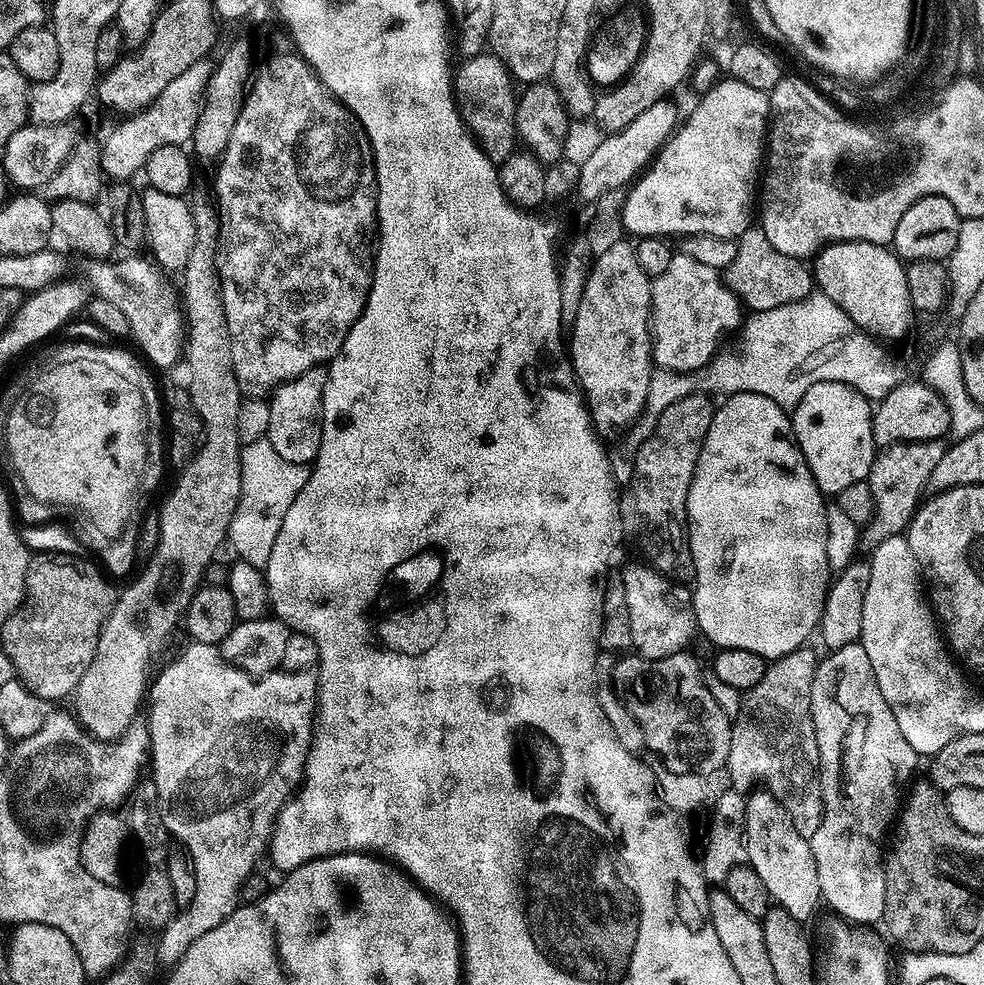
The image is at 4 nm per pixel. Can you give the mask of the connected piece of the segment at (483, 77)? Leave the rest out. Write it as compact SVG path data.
M488 50L478 56L467 57L463 63L464 65L454 72L456 106L460 109L464 124L486 154L486 158L490 158L493 164L499 166L518 148L515 128L518 96L516 92L512 93L514 87L512 74L508 67Z

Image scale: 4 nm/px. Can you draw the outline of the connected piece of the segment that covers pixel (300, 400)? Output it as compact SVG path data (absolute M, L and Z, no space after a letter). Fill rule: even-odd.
M327 367L311 368L306 370L306 374L298 374L298 378L281 384L275 392L271 393L268 400L270 430L266 438L270 446L274 446L274 450L282 454L282 458L286 458L286 462L311 465L315 461L322 442L324 421L322 398L327 377Z

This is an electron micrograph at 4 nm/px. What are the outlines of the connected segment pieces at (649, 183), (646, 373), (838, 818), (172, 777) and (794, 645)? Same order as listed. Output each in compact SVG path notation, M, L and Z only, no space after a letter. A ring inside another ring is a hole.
M720 78L699 99L688 121L684 120L675 129L667 143L656 152L647 171L627 189L622 216L633 237L702 235L736 240L753 223L754 197L762 172L762 149L770 123L769 93L754 90L754 86L746 86L746 82Z
M627 239L614 242L593 259L578 302L578 314L570 322L570 359L597 433L625 429L648 398L654 373L651 303L652 280L638 266L638 254Z
M857 642L842 646L827 655L816 665L814 686L810 690L810 710L820 755L820 796L824 800L822 826L814 830L810 841L823 903L828 903L839 919L857 926L872 926L875 920L877 923L884 919L886 878L880 843L883 840L885 843L897 819L902 807L902 793L913 779L912 771L918 757L914 746L910 746L902 730L898 730L894 710L890 710L886 698L882 698L882 690L878 690L870 658L866 658L862 645Z
M189 643L189 648L161 674L155 677L154 687L150 692L150 704L152 700L152 718L148 721L150 727L150 772L152 768L151 783L156 785L158 790L157 804L160 806L160 817L166 826L166 830L177 841L182 843L183 851L188 853L188 859L192 861L194 878L198 886L194 889L194 899L190 906L179 909L176 917L165 926L164 931L159 933L156 944L156 956L166 965L166 968L173 967L202 938L202 934L214 930L236 908L239 908L242 901L240 891L243 883L257 867L256 859L265 855L272 839L272 825L276 822L276 815L284 807L286 801L293 795L294 789L301 783L304 763L308 761L308 749L312 746L312 734L316 723L316 710L318 707L318 676L315 671L307 672L283 672L280 670L269 672L268 675L260 678L253 678L248 673L236 668L221 654L219 647L215 644Z
M733 392L725 400L728 401L721 408L719 405L713 411L710 430L706 430L706 438L700 447L696 469L688 491L688 541L696 567L692 605L696 615L697 629L702 636L704 632L705 638L710 643L716 644L717 649L754 650L754 654L771 662L779 656L785 656L805 647L809 643L808 635L811 632L813 635L820 627L824 599L830 583L830 569L826 558L826 514L828 513L826 503L824 504L826 496L820 491L806 458L800 453L800 447L790 435L792 422L785 409L779 408L770 398L753 392Z

